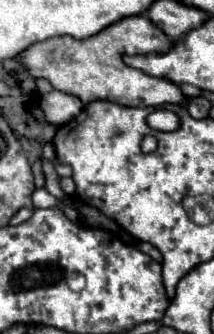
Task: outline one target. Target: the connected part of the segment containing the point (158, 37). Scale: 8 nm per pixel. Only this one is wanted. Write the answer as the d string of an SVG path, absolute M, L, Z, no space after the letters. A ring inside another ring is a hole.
M130 16L84 40L68 36L48 38L32 44L20 56L32 78L46 78L56 90L74 94L84 104L94 100L110 100L120 106L186 104L186 96L174 82L152 78L142 70L124 66L124 54L164 54L164 50L172 50L172 40L158 26L152 26L150 18Z

